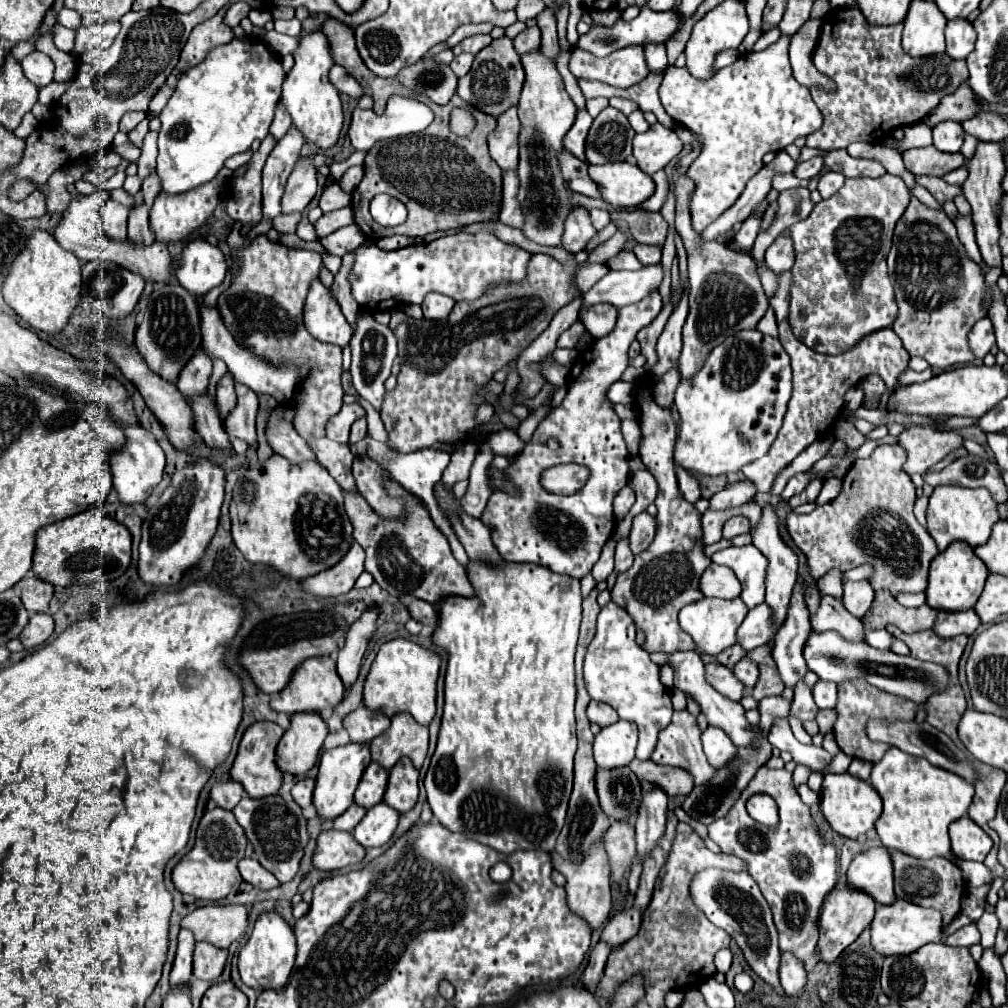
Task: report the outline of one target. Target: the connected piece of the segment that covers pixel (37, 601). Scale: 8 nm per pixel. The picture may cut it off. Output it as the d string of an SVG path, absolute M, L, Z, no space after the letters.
M23 577L19 585L21 585L21 601L29 613L45 613L49 609L53 585L37 581L35 577Z

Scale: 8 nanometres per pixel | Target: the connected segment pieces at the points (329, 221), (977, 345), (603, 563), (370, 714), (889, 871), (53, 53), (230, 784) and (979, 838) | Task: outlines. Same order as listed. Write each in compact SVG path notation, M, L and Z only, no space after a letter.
M343 207L343 209L337 209L337 211L331 211L331 213L325 213L317 223L315 223L315 231L319 235L319 239L323 239L325 235L345 227L345 225L351 225L353 223L353 209L351 207Z
M983 317L981 321L973 325L969 333L969 345L979 359L983 359L991 351L991 347L995 345L995 333L993 333L993 325L989 317Z
M607 541L605 547L603 547L603 553L599 557L599 561L595 563L595 567L591 569L591 575L593 579L599 583L599 581L605 581L611 573L613 573L613 553L615 553L615 541Z
M365 705L357 707L343 719L343 727L347 729L351 741L355 743L369 743L379 733L383 733L389 727L389 717L383 711L373 711Z
M873 847L857 855L847 871L847 883L853 889L869 893L877 903L891 905L893 893L893 863L885 847Z
M51 33L49 35L45 35L45 37L39 37L37 41L47 41L45 45L43 45L43 51L53 59L53 63L55 63L55 81L65 81L65 79L71 79L73 77L73 71L75 71L75 61L73 61L73 57L69 55L69 53L63 53L63 51L59 51L53 43L49 43L51 41Z
M231 779L215 783L211 787L211 799L223 809L233 809L241 801L243 793L245 793L243 785L237 781L231 781Z
M963 815L961 819L949 825L949 837L951 849L959 859L983 861L993 845L991 837L979 825L975 825L969 815Z

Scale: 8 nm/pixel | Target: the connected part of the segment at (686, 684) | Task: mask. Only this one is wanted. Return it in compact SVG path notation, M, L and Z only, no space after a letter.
M675 651L675 653L667 653L667 665L675 671L675 689L683 691L687 697L691 697L699 705L699 709L707 717L707 723L709 725L723 729L737 747L751 743L751 739L755 737L755 729L753 729L753 725L747 723L743 707L739 703L735 703L735 701L729 701L727 697L723 697L721 693L717 693L711 685L707 685L703 661L701 661L701 655L697 651Z

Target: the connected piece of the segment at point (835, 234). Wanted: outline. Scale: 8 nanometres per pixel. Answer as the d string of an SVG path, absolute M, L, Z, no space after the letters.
M885 173L883 177L845 179L843 189L833 197L815 205L811 215L793 223L781 235L789 235L795 249L795 265L791 269L789 291L789 325L793 335L817 353L839 355L849 351L861 337L891 327L897 319L897 303L893 285L887 275L887 253L891 249L893 227L909 205L911 193L901 177Z

